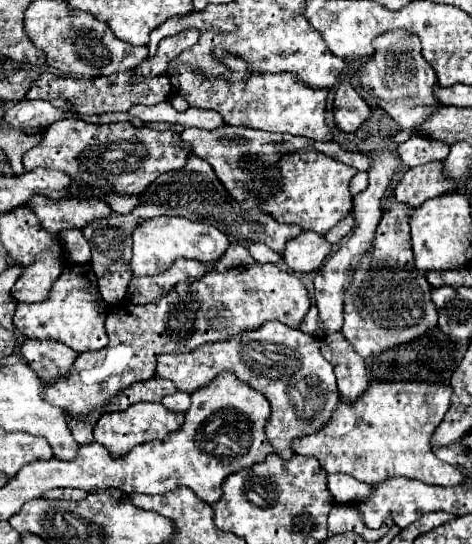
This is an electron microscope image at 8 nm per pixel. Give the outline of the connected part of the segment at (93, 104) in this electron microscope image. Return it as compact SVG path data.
M45 71L45 73L39 75L37 83L25 95L25 99L29 99L29 101L33 101L33 99L49 101L55 107L61 107L61 109L67 109L67 111L73 109L75 113L81 113L81 115L103 115L103 113L111 113L111 111L125 113L135 105L157 105L171 95L171 83L169 83L167 75L141 79L139 83L129 85L131 77L133 77L133 71L123 71L123 73L117 73L117 75L95 77L95 79L69 79L69 77L59 77L59 75Z

